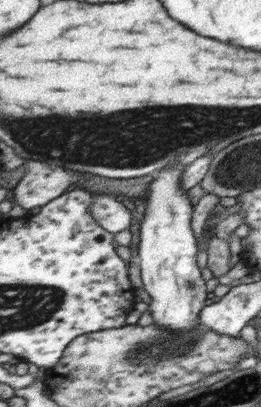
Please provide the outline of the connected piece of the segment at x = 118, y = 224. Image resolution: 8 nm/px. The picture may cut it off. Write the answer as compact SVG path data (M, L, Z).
M107 194L95 195L92 215L111 234L127 235L131 224L131 212L121 203L120 198L113 199Z

